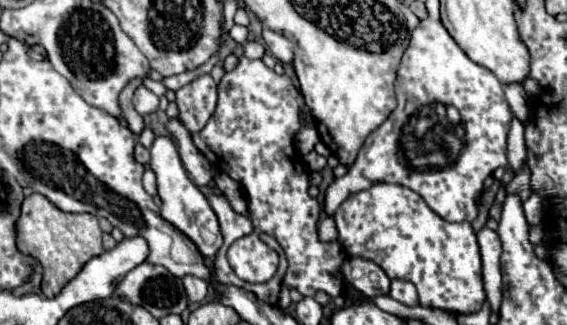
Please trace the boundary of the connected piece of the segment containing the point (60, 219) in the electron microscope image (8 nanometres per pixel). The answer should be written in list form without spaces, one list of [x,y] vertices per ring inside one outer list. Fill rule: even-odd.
[[[33,193],[23,201],[21,217],[17,221],[17,247],[19,251],[35,257],[43,267],[41,289],[45,297],[55,297],[59,291],[81,271],[81,267],[105,249],[101,245],[101,227],[95,215],[65,213],[57,209],[45,195]]]

